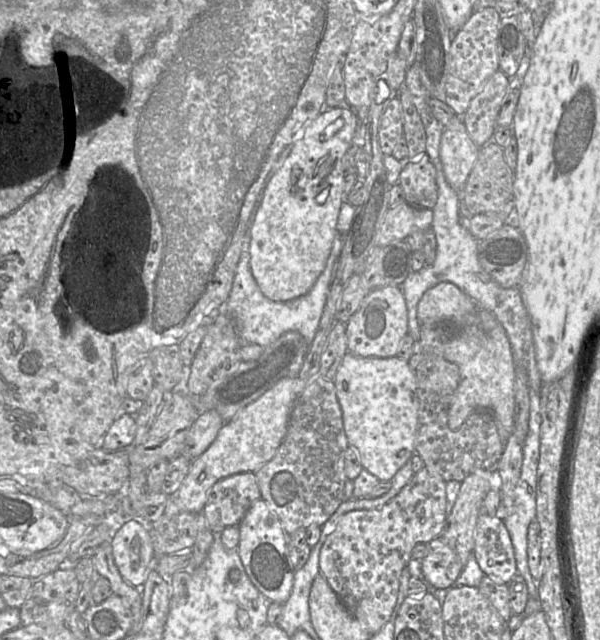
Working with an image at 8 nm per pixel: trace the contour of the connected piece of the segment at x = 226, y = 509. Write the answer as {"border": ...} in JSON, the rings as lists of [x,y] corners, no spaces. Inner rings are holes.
{"border":[[[253,472],[237,473],[217,481],[209,490],[202,510],[215,535],[228,526],[238,526],[246,511],[261,498]]]}

